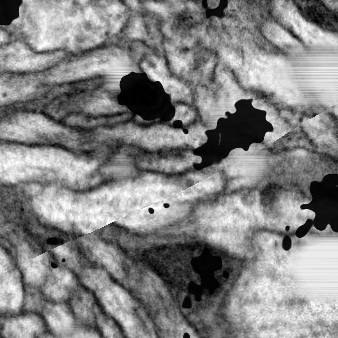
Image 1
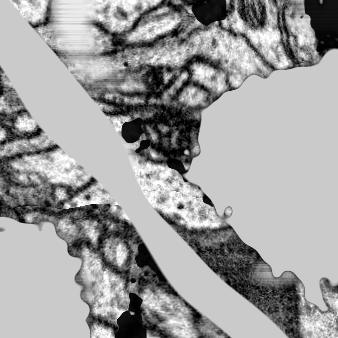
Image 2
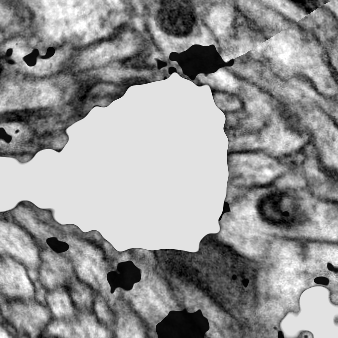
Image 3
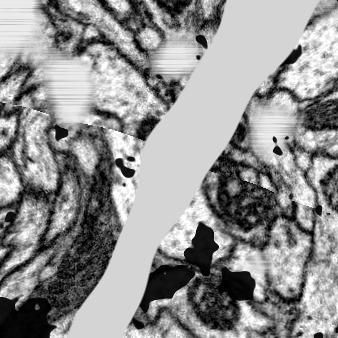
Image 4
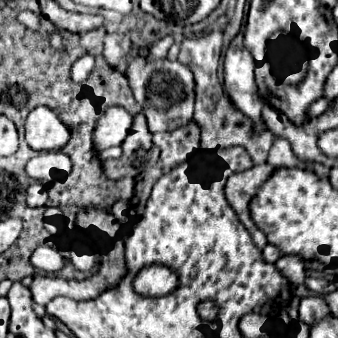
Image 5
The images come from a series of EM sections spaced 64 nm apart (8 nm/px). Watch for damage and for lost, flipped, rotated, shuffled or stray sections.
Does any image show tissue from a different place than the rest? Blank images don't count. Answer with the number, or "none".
5

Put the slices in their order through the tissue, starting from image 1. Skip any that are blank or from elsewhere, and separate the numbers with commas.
1, 3, 2, 4

